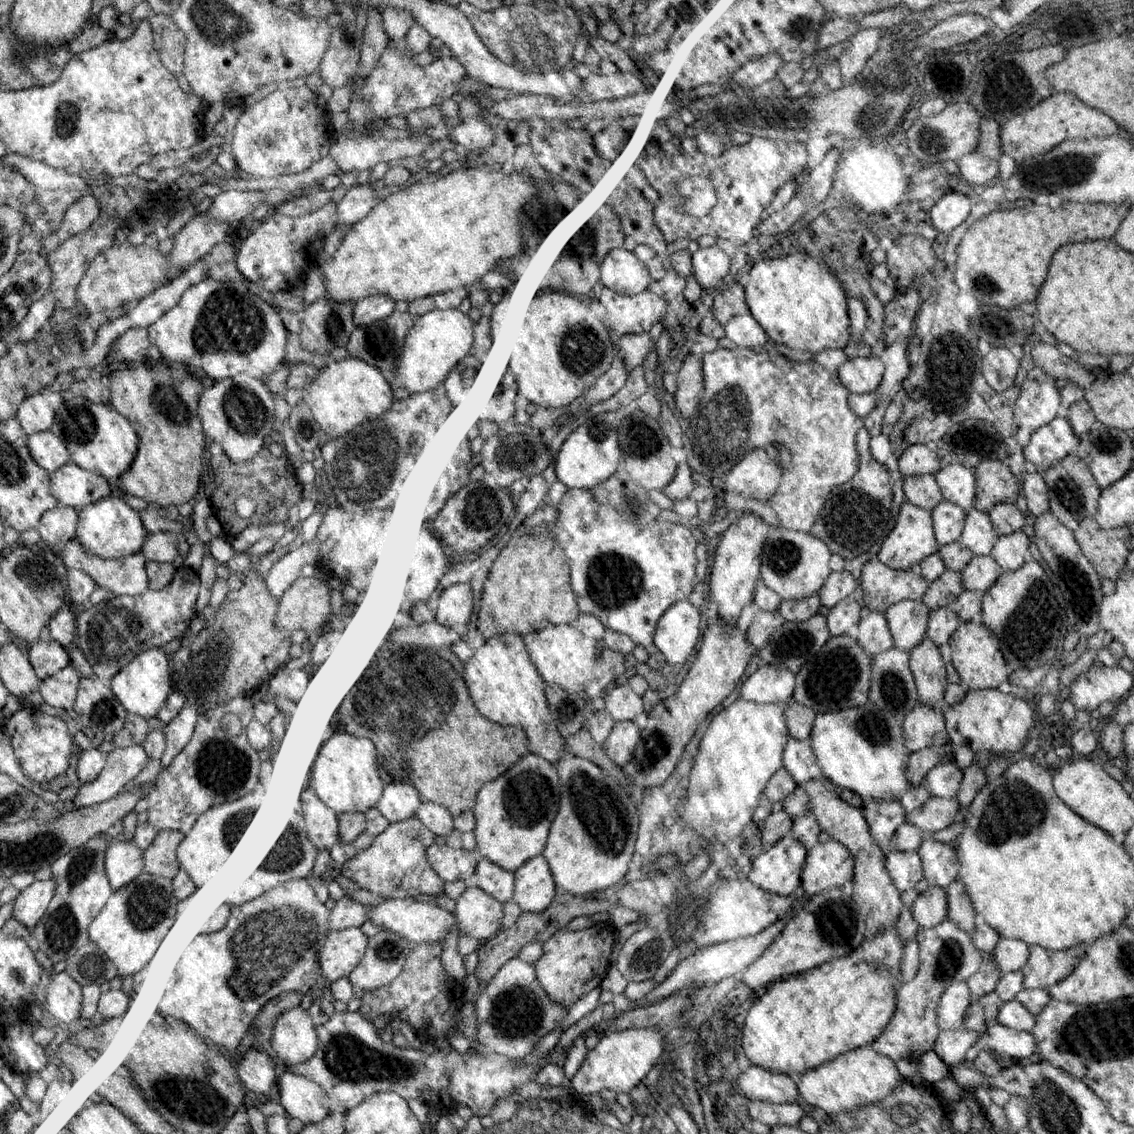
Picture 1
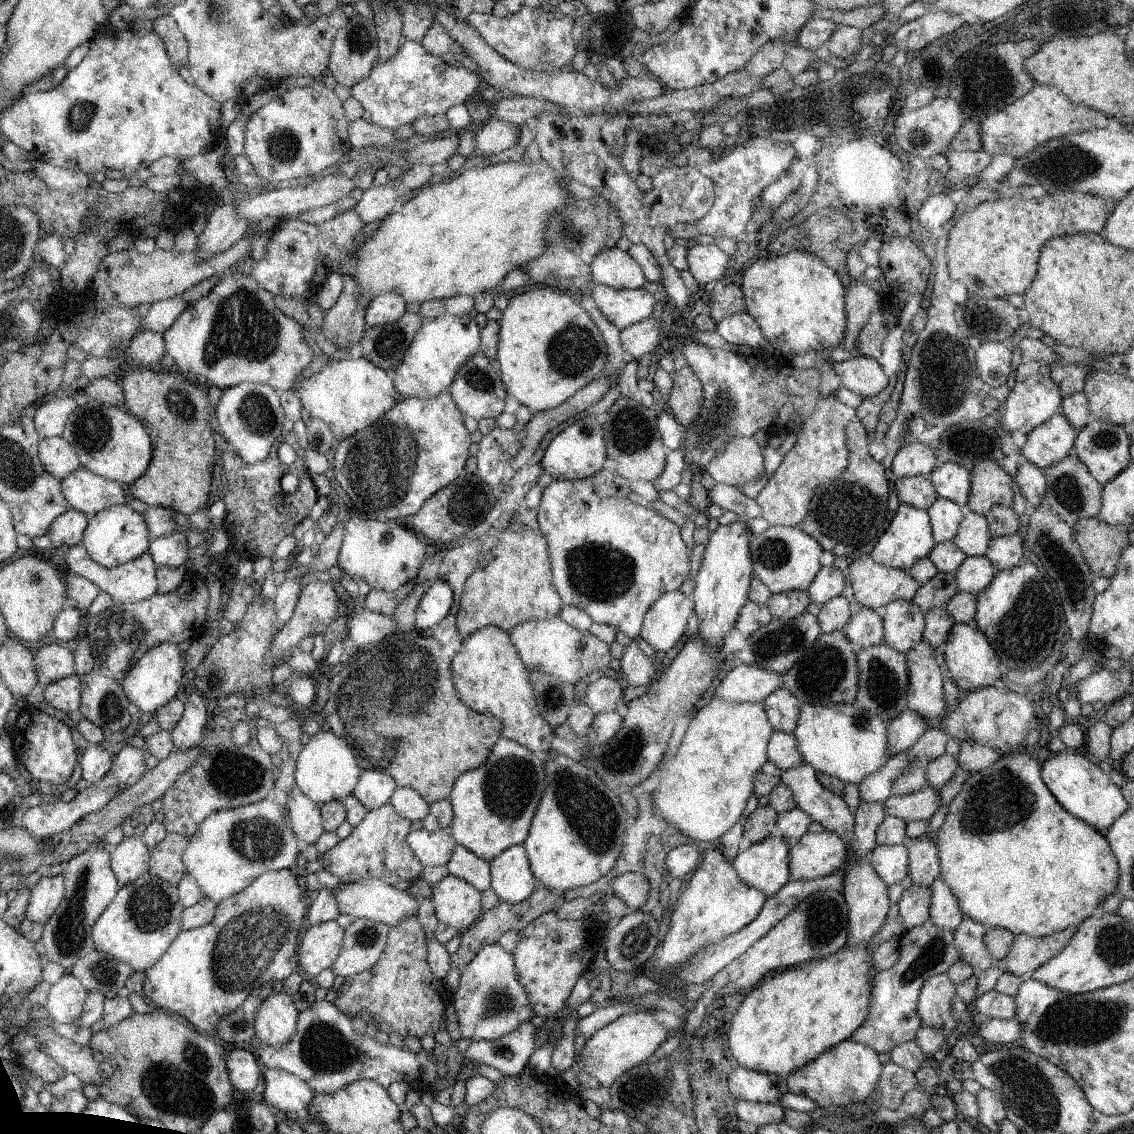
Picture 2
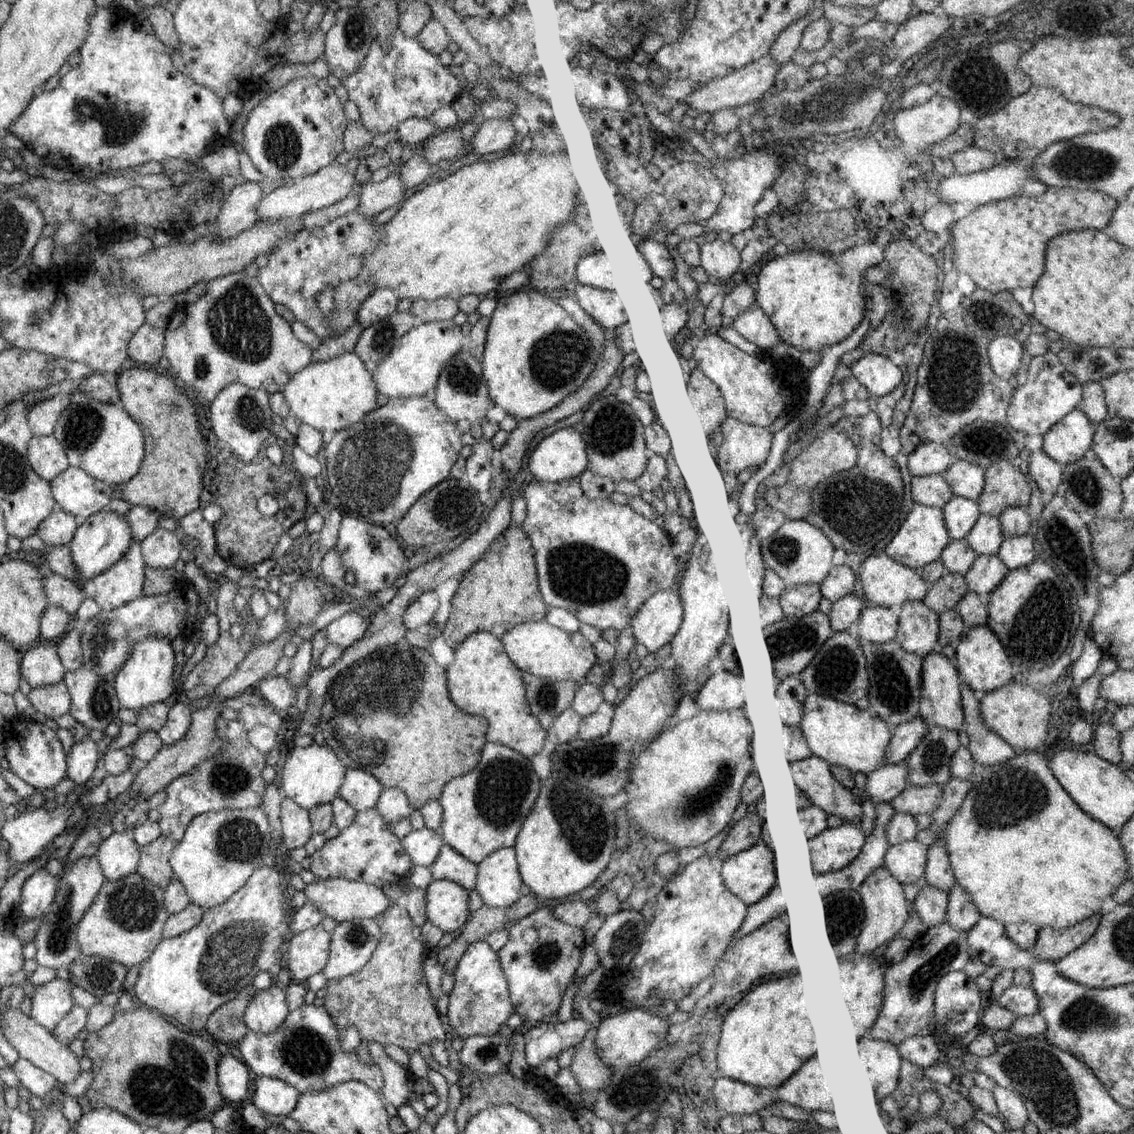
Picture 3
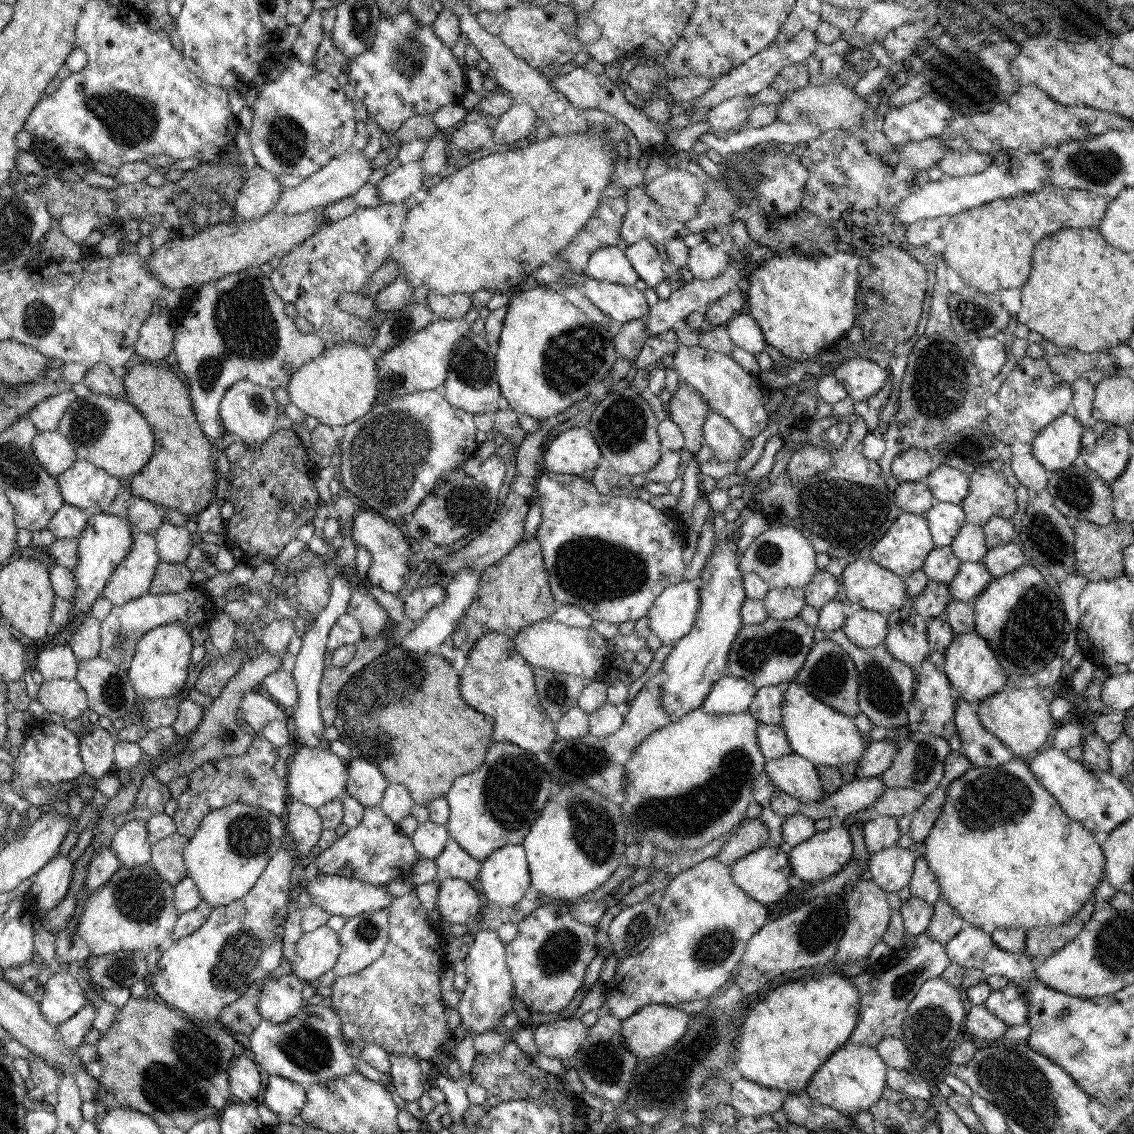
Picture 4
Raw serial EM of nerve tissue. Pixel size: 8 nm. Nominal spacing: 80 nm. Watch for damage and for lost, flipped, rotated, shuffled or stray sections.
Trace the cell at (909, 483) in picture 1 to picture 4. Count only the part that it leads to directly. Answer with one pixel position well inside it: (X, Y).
(911, 497)

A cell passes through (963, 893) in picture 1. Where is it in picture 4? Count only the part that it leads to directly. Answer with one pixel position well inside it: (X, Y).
(945, 923)

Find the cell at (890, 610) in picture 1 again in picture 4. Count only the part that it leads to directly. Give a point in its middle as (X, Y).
(907, 632)

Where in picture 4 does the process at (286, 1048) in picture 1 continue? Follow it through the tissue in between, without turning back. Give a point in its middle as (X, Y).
(281, 999)

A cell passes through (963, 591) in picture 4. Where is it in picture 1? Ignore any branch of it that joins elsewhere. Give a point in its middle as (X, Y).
(982, 572)

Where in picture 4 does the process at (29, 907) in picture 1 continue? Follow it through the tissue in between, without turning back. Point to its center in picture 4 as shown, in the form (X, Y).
(52, 885)

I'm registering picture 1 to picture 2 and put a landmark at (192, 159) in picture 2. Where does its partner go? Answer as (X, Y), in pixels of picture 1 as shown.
(183, 154)

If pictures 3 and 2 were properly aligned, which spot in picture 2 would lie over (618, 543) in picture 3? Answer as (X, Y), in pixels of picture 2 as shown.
(631, 539)

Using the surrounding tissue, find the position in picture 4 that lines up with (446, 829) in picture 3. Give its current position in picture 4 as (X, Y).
(455, 826)

